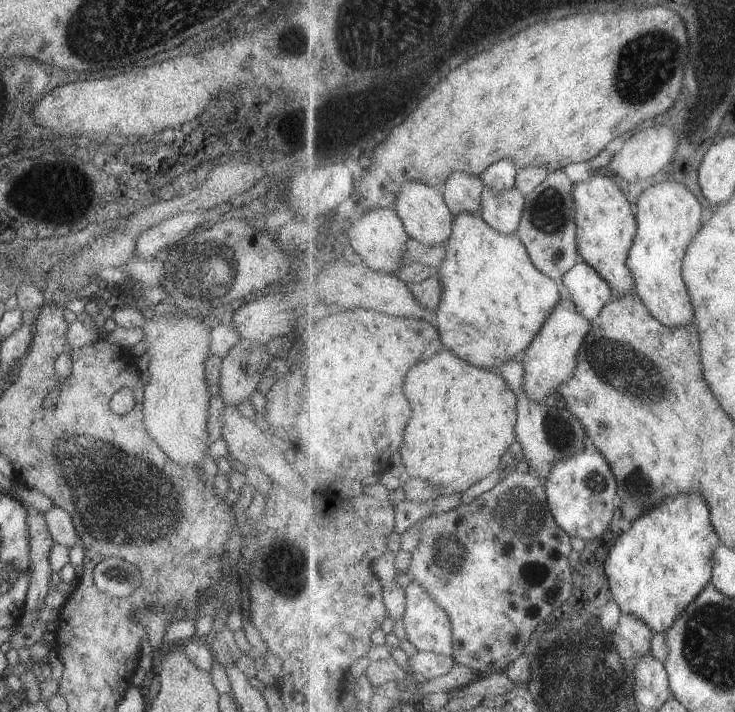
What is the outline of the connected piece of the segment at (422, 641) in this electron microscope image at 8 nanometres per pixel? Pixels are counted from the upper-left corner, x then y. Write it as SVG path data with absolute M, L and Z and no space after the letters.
M413 581L406 589L406 611L403 626L406 638L419 651L452 656L454 651L454 630L447 611L431 596L428 588L419 581Z

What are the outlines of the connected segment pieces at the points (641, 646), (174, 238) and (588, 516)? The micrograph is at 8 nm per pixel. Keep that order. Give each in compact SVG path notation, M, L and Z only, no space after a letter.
M621 612L614 632L628 640L633 648L635 658L651 654L653 630L637 617Z
M186 212L165 219L163 222L148 228L137 238L134 254L139 259L153 259L159 250L170 250L175 242L179 242L193 228L201 226L203 212Z
M593 446L557 463L545 481L545 488L548 490L549 511L554 514L561 528L585 543L603 536L612 525L615 498L619 498L615 477L610 462Z

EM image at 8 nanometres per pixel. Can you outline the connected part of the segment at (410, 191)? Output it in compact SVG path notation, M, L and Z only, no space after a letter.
M405 181L397 199L397 214L409 236L427 246L443 245L453 234L455 216L444 200L443 190L419 181Z

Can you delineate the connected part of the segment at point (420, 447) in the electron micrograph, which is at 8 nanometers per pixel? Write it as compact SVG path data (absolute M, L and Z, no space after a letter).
M447 348L417 363L410 372L405 394L413 402L413 422L405 430L405 446L400 450L405 471L413 479L440 487L440 496L459 495L499 469L503 455L517 440L518 396L499 372L476 367Z

